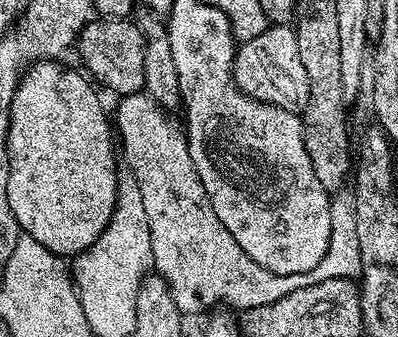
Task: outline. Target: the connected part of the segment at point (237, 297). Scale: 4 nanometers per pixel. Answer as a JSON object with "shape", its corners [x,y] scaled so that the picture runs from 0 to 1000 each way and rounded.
{"shape":[[[364,270],[304,288],[296,303],[289,395],[312,487],[339,519],[339,543],[349,543],[349,570],[359,579],[369,674],[379,674],[384,786],[425,846],[425,872],[457,932],[513,932],[553,908],[545,905],[553,893],[565,902],[558,908],[595,923],[671,911],[671,899],[691,899],[691,887],[711,887],[711,875],[731,875],[731,864],[751,864],[751,852],[812,840],[812,828],[905,825],[889,588],[874,570],[849,570],[827,599],[832,709],[822,721],[822,757],[802,769],[802,792],[751,816],[691,816],[671,804],[671,792],[651,792],[651,780],[580,709],[580,685],[550,662],[550,638],[540,638],[540,614],[530,614],[530,591],[520,591],[520,567],[475,457],[475,424],[462,392],[435,374],[425,350],[432,344]]]}

